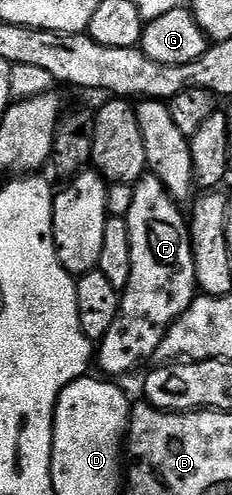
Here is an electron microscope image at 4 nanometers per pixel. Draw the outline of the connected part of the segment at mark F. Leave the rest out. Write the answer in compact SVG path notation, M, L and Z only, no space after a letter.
M149 173L143 175L133 184L133 189L132 209L128 209L124 216L132 245L132 273L128 277L128 285L120 292L116 321L112 321L112 329L108 329L96 347L96 363L102 366L101 374L106 377L126 375L136 370L146 358L149 360L166 336L166 330L190 308L196 298L194 254L190 248L187 216L178 212L179 204L166 192L156 176Z

